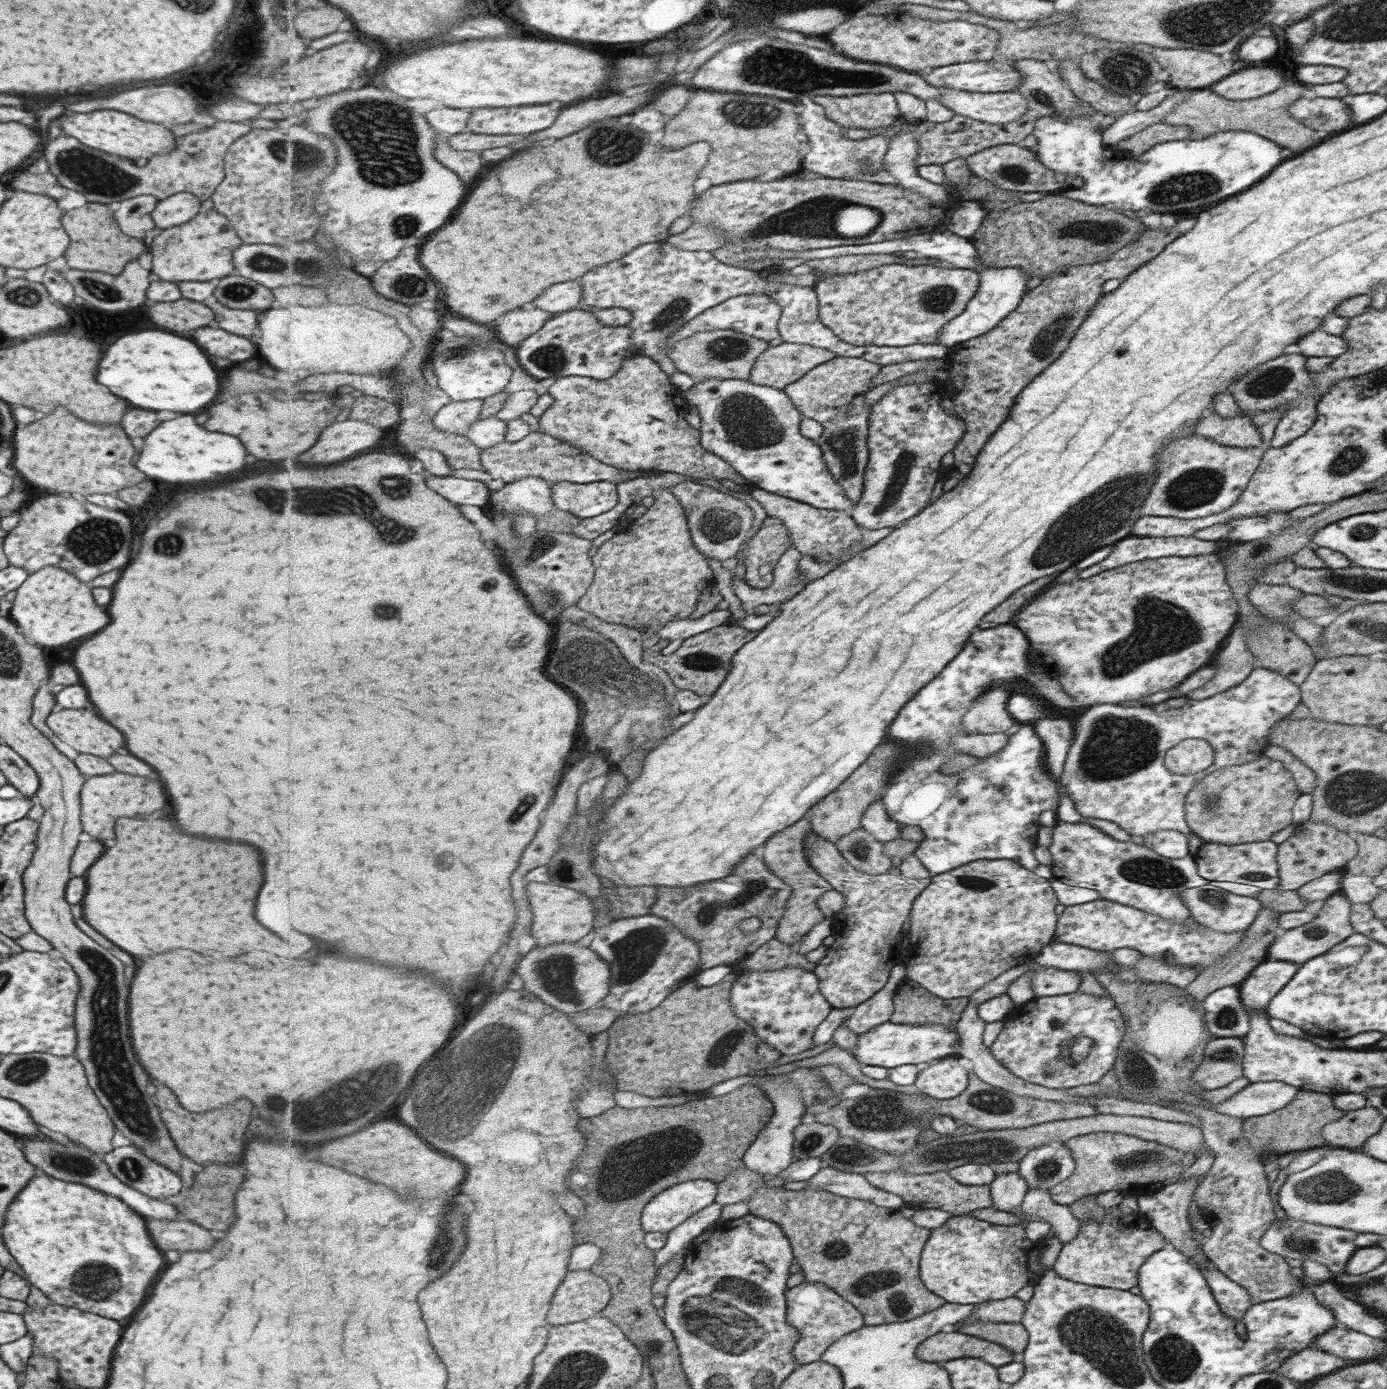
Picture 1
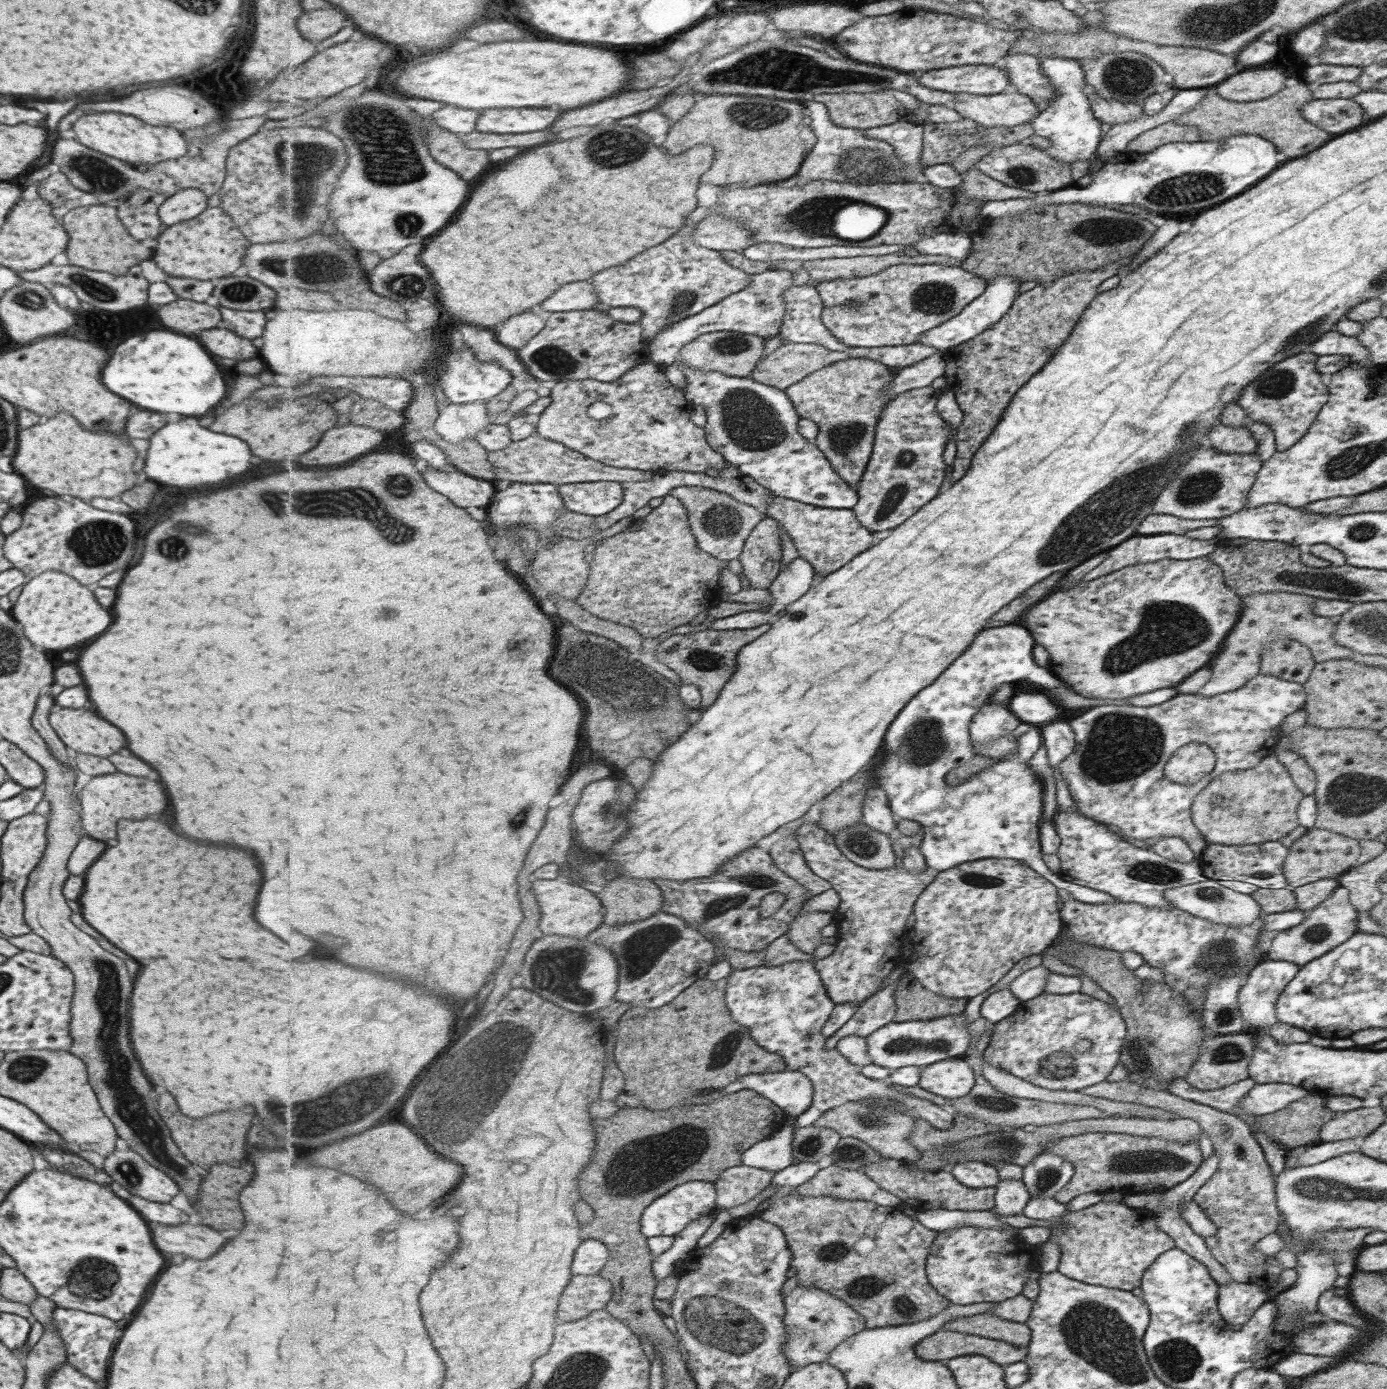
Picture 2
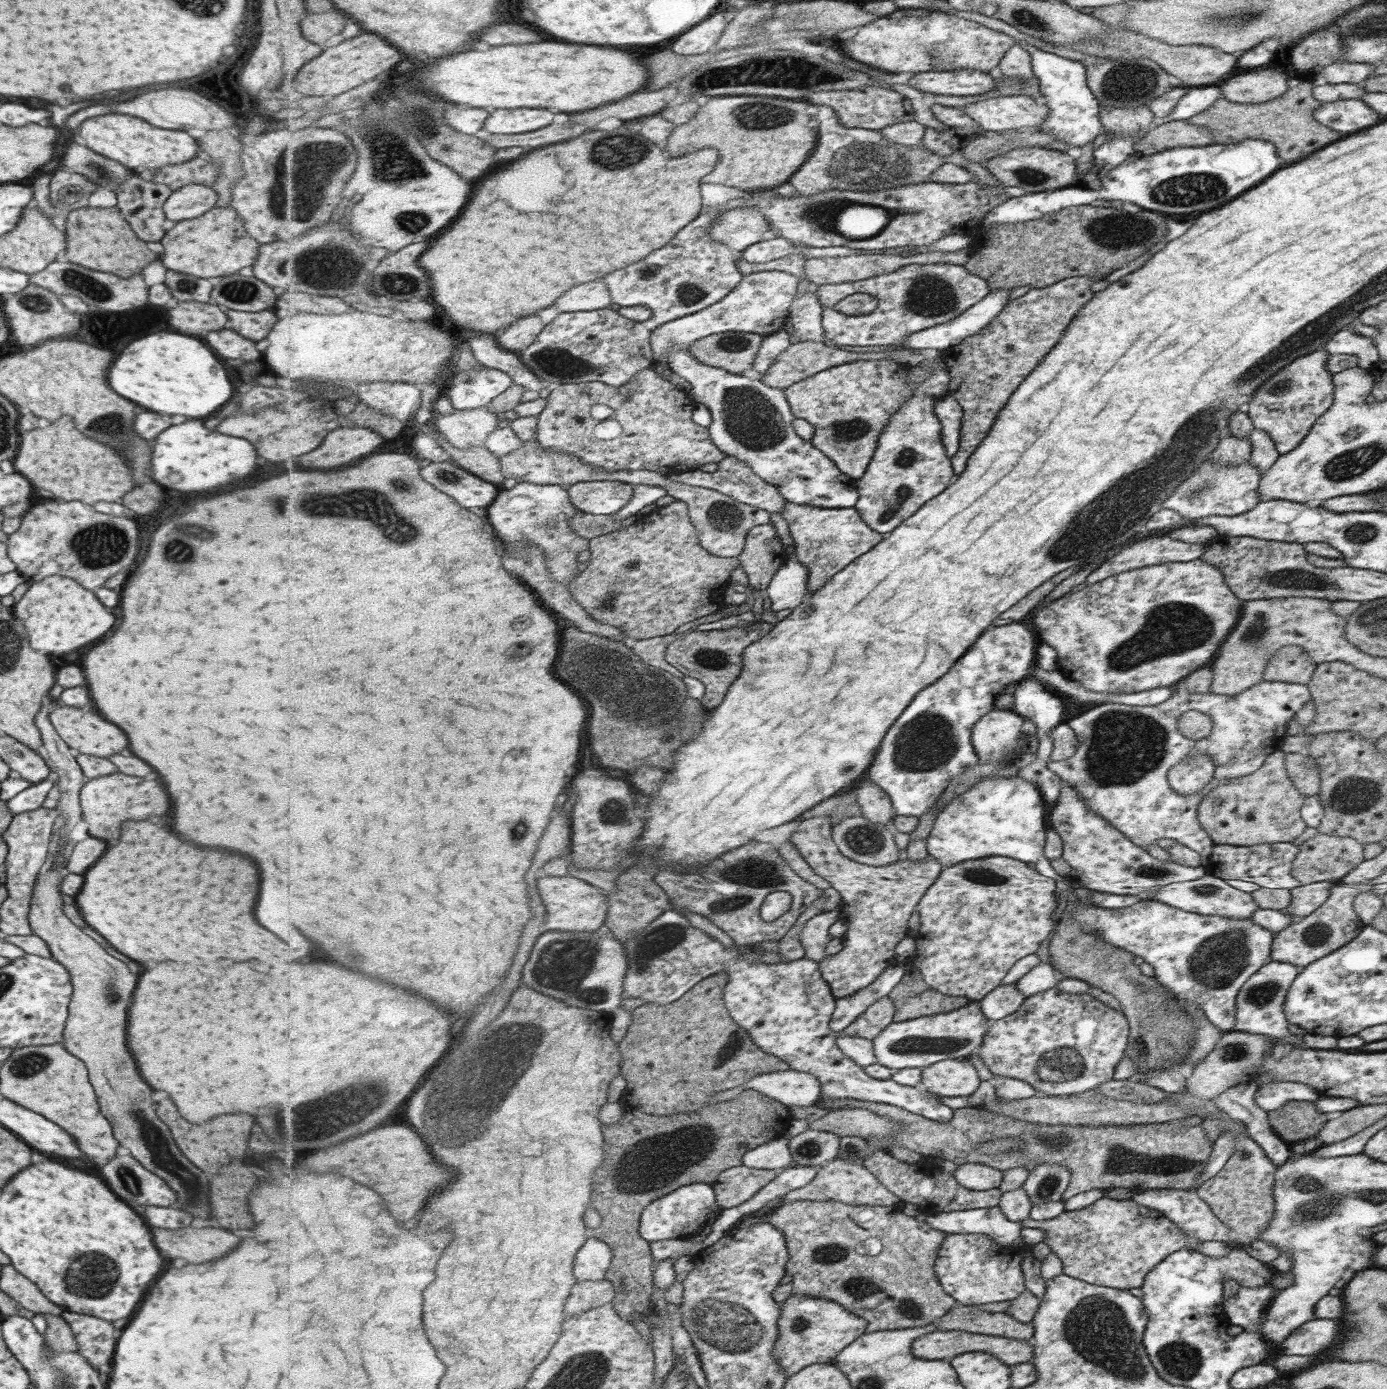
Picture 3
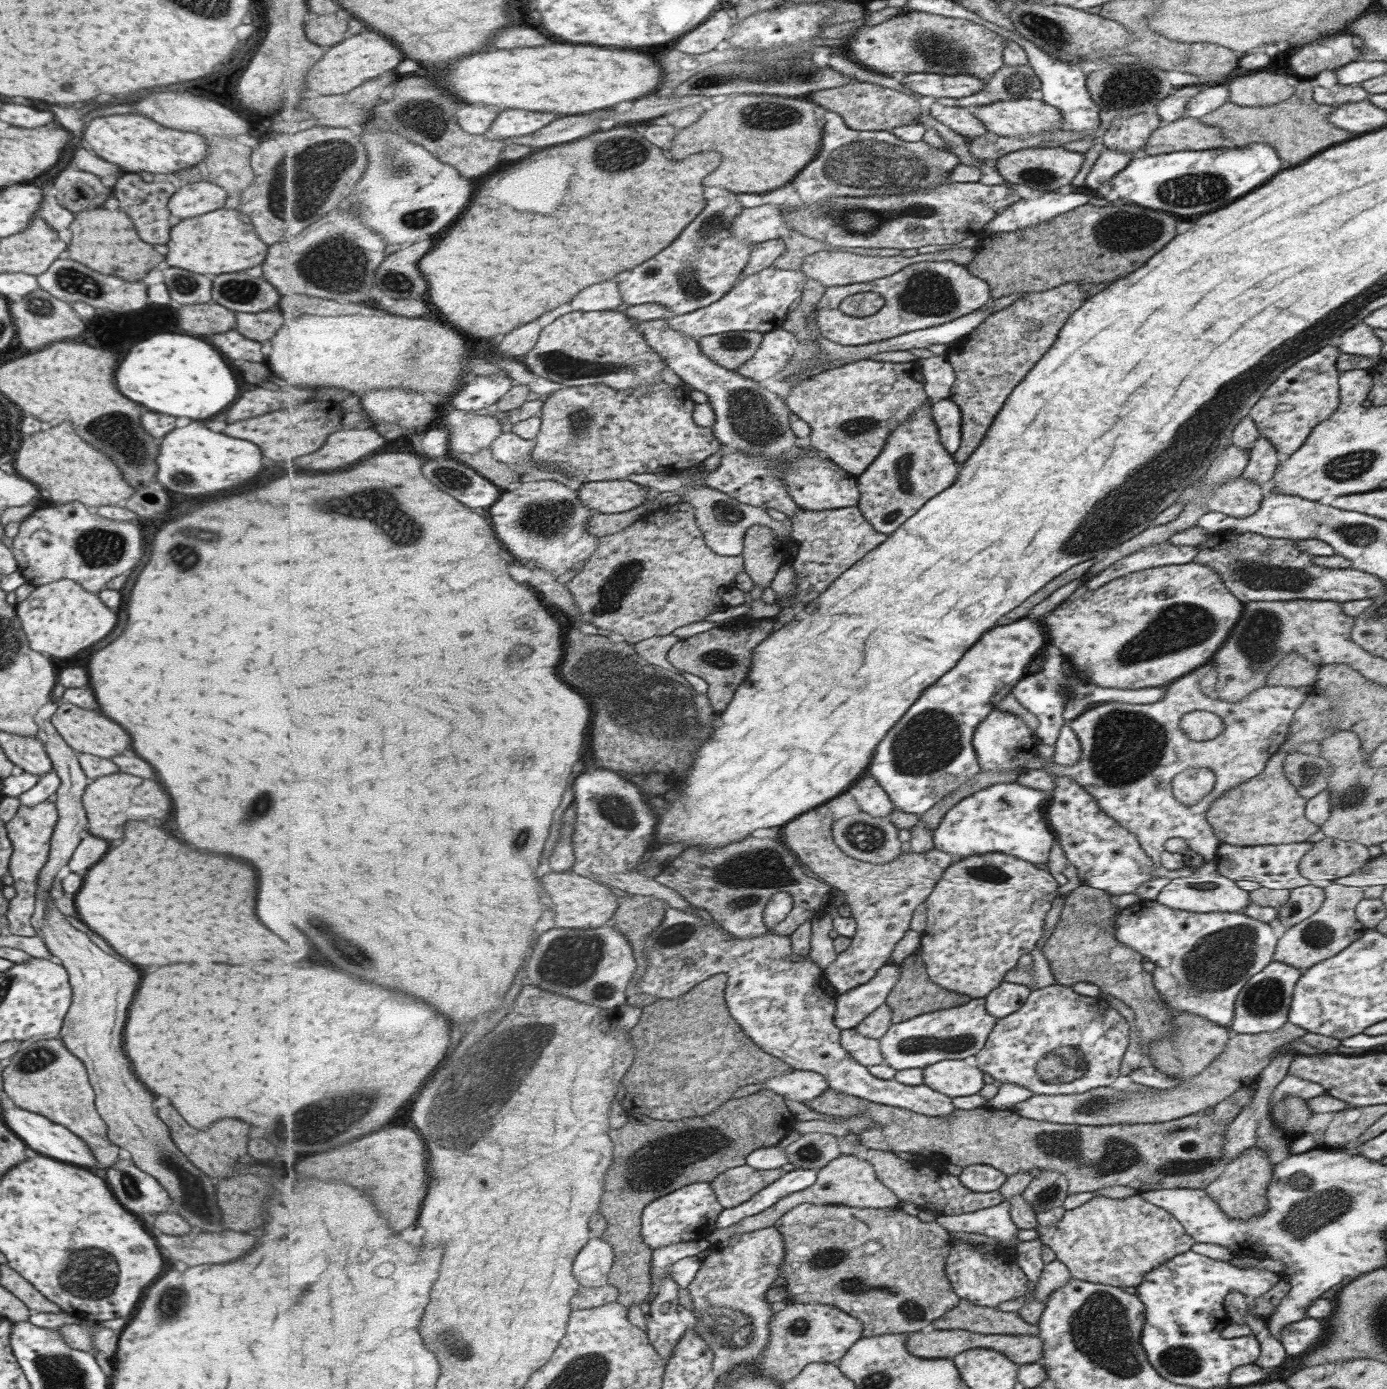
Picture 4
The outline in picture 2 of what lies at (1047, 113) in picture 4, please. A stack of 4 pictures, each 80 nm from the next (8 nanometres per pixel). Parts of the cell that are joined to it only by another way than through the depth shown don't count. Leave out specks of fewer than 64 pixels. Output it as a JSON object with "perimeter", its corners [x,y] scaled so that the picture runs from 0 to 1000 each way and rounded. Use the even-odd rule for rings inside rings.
{"perimeter":[[[734,66],[716,68],[689,67],[686,78],[694,86],[707,91],[733,91],[743,89],[750,81],[745,73]]]}

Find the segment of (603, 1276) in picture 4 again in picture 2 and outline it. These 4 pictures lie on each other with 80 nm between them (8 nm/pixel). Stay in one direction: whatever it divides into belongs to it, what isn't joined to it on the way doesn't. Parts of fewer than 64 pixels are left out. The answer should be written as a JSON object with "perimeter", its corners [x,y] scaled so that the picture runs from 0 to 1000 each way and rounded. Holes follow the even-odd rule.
{"perimeter":[[[421,893],[416,900],[416,906],[413,909],[412,916],[426,919],[432,918],[441,904],[440,898],[432,893]]]}

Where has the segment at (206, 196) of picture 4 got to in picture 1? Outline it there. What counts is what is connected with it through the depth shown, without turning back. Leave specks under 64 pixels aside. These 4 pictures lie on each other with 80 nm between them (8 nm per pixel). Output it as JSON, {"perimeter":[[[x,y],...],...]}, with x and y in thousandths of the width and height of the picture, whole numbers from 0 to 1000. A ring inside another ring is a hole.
{"perimeter":[[[128,138],[115,143],[109,152],[109,157],[113,164],[128,163],[138,158],[143,151],[144,144],[137,138]]]}

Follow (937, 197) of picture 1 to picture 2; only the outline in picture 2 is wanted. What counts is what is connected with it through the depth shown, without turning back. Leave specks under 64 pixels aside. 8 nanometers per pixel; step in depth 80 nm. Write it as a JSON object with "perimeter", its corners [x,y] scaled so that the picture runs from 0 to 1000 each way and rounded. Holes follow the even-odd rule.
{"perimeter":[[[657,86],[645,89],[622,94],[627,99],[638,101],[645,107],[645,112],[651,117],[651,129],[654,132],[670,132],[663,122],[666,108],[666,89]]]}

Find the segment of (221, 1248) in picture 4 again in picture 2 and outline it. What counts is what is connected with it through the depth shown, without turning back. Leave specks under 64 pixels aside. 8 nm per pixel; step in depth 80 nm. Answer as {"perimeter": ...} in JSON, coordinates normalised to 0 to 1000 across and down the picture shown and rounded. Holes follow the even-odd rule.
{"perimeter":[[[106,880],[108,891],[112,898],[119,903],[132,903],[135,906],[148,907],[155,903],[161,896],[162,890],[149,882],[138,882],[135,880],[119,883],[112,880]]]}

